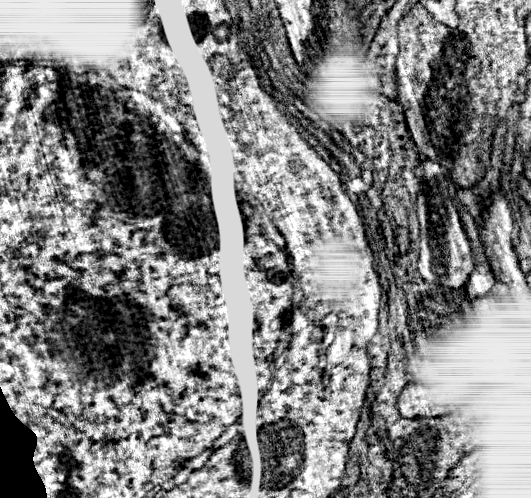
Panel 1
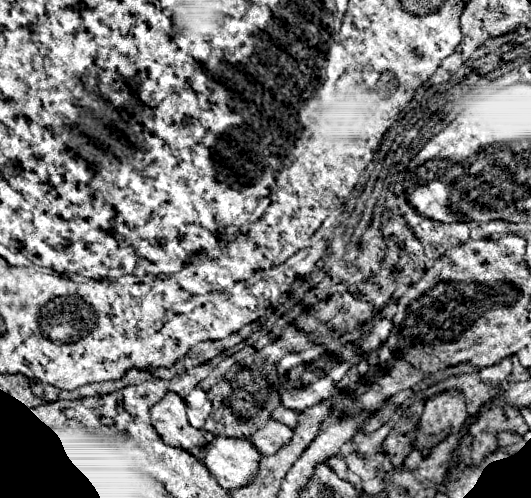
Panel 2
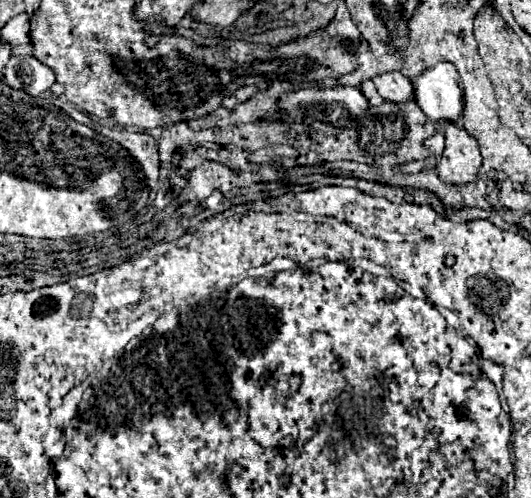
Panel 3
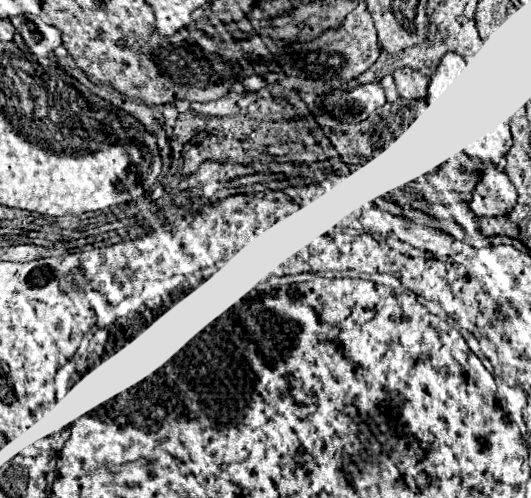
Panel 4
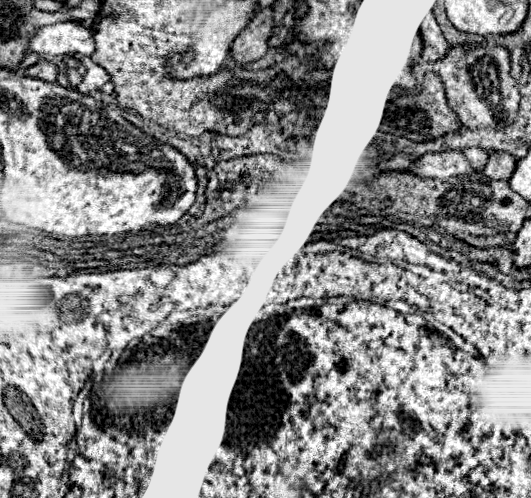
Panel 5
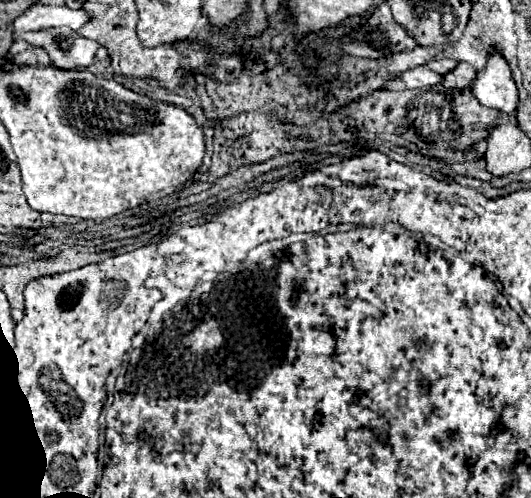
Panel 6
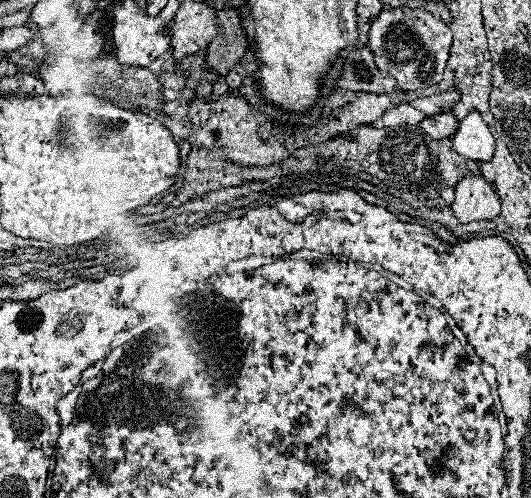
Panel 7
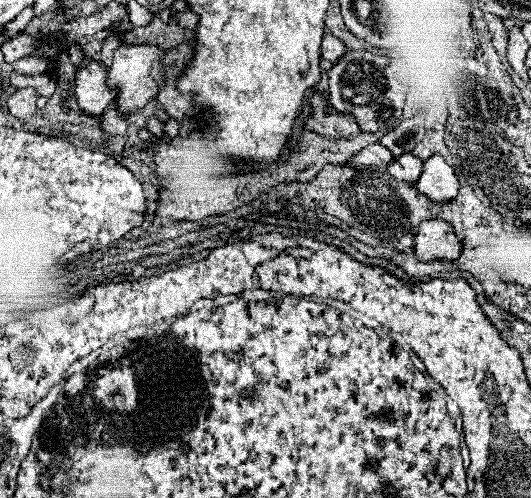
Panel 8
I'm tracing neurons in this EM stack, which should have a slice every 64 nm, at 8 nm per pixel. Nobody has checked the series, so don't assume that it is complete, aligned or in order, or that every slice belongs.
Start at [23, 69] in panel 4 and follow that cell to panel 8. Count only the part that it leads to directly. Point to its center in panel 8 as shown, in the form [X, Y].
[24, 201]

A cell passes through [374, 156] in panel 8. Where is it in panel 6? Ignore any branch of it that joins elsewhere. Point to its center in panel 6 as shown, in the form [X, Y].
[419, 78]

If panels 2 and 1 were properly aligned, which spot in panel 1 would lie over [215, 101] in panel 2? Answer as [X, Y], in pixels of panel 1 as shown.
[130, 227]

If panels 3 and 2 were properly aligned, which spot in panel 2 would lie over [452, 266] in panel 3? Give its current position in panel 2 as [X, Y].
[110, 322]

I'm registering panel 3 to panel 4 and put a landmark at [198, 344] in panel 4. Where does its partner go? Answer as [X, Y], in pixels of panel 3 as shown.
[179, 339]

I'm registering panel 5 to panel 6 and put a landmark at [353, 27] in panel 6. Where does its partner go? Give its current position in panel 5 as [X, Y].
[401, 110]

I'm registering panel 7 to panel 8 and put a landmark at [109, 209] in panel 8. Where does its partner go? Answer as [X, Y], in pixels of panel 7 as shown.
[146, 169]

